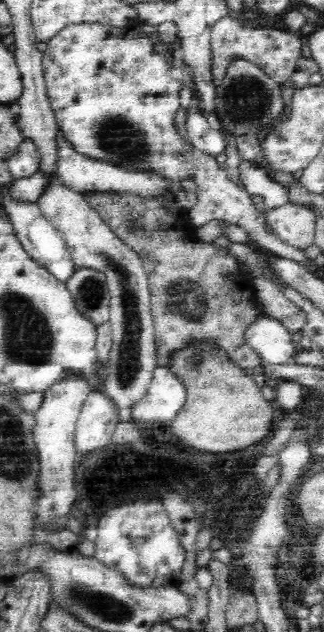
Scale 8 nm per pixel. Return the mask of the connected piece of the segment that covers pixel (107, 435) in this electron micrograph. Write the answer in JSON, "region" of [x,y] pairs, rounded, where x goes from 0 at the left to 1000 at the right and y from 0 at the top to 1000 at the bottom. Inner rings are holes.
{"region":[[[284,619],[250,641],[250,650],[231,668],[235,717],[269,720],[346,701],[367,668],[373,668],[367,650],[327,625]]]}

